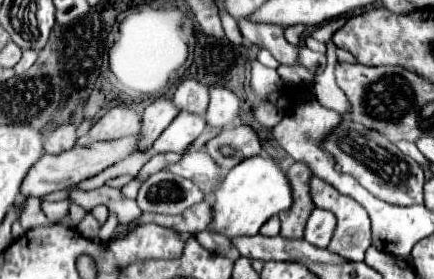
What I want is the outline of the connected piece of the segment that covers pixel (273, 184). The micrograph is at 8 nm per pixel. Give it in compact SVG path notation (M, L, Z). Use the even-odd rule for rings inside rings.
M250 156L236 164L220 184L214 194L214 222L212 232L224 234L228 238L254 236L260 226L272 216L288 210L292 206L292 186L286 172L280 168L276 158L270 156Z

